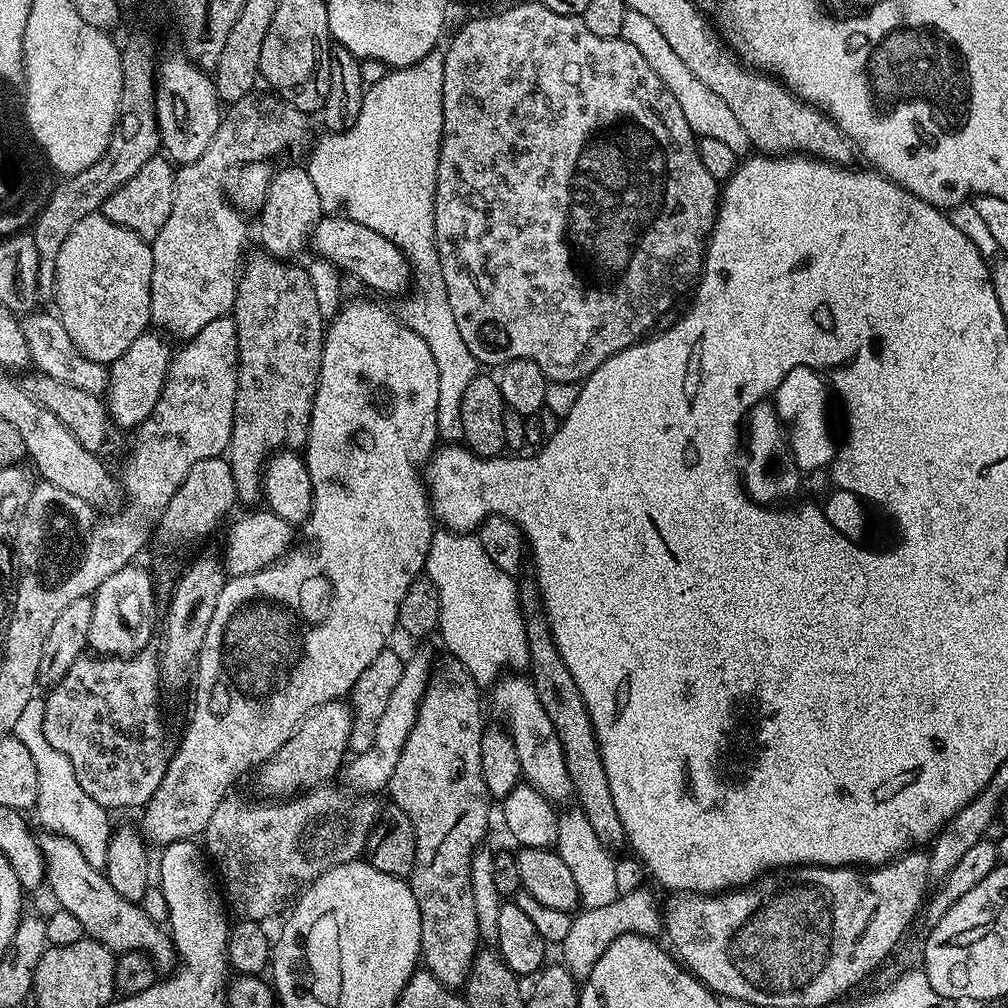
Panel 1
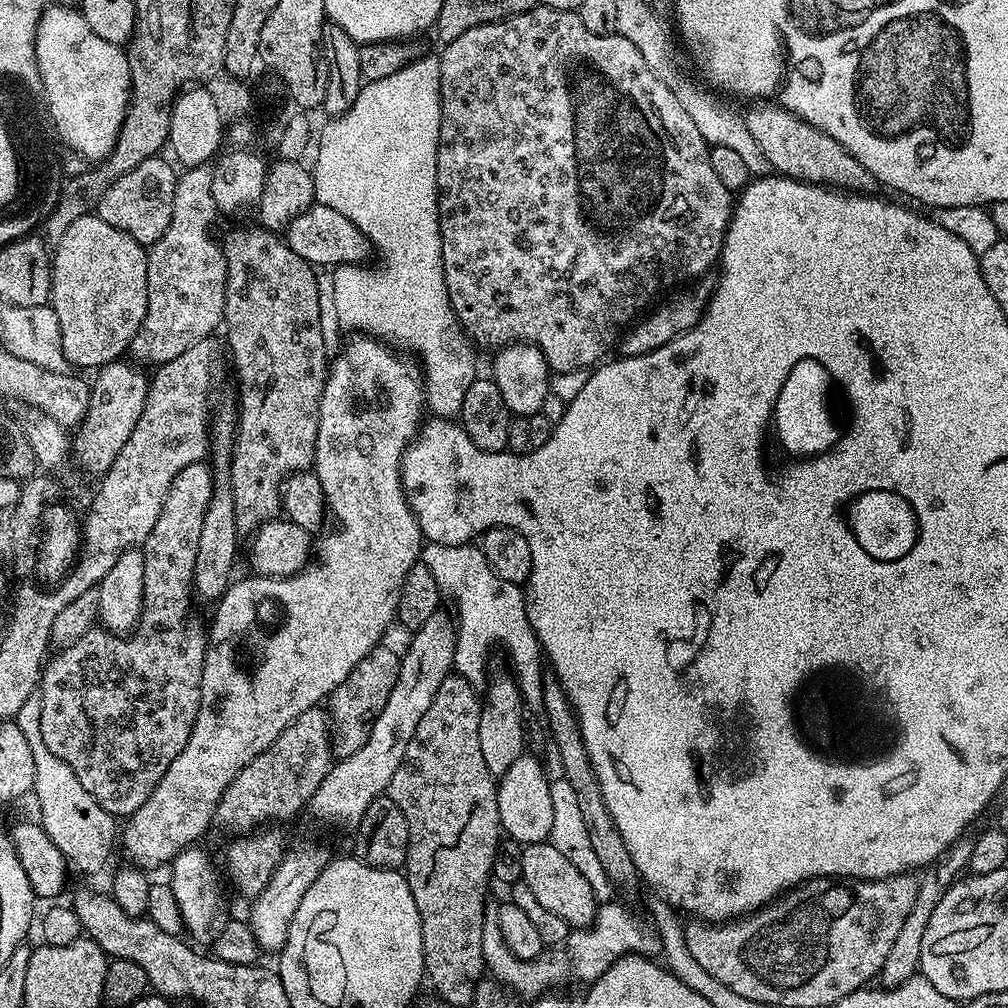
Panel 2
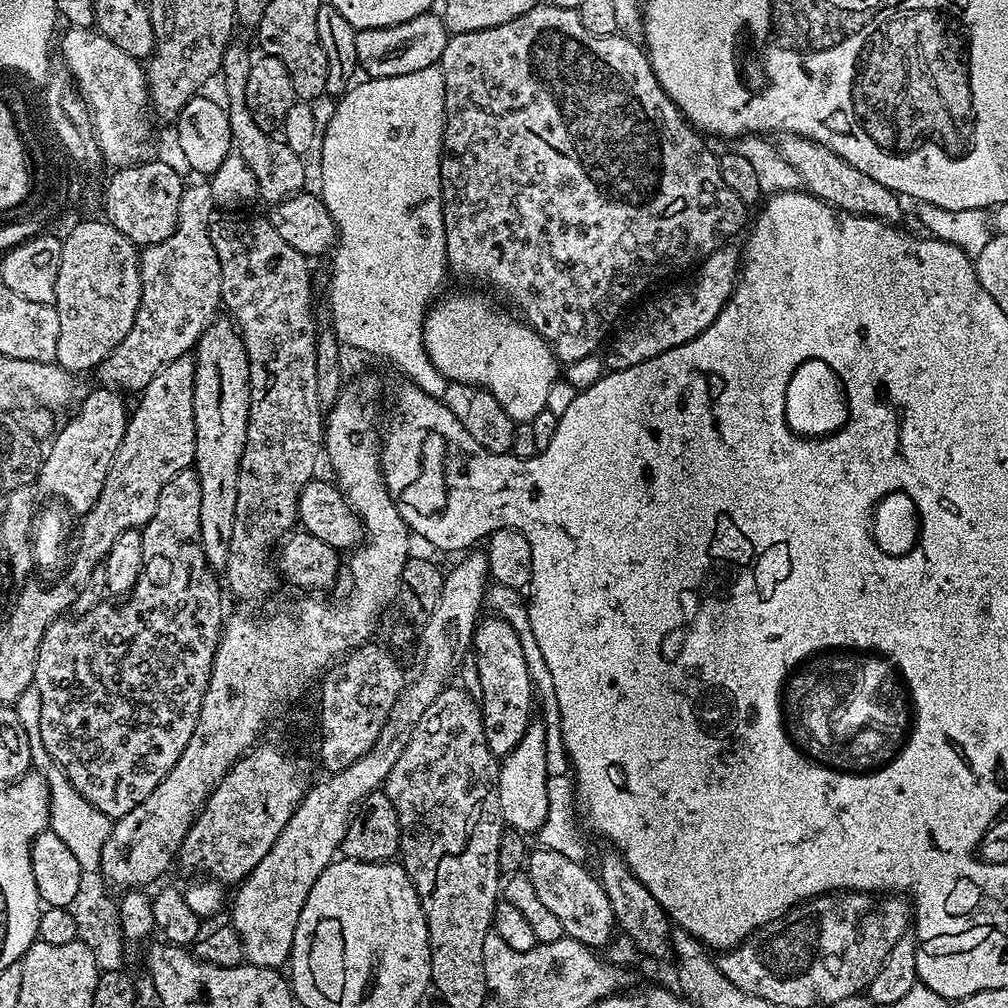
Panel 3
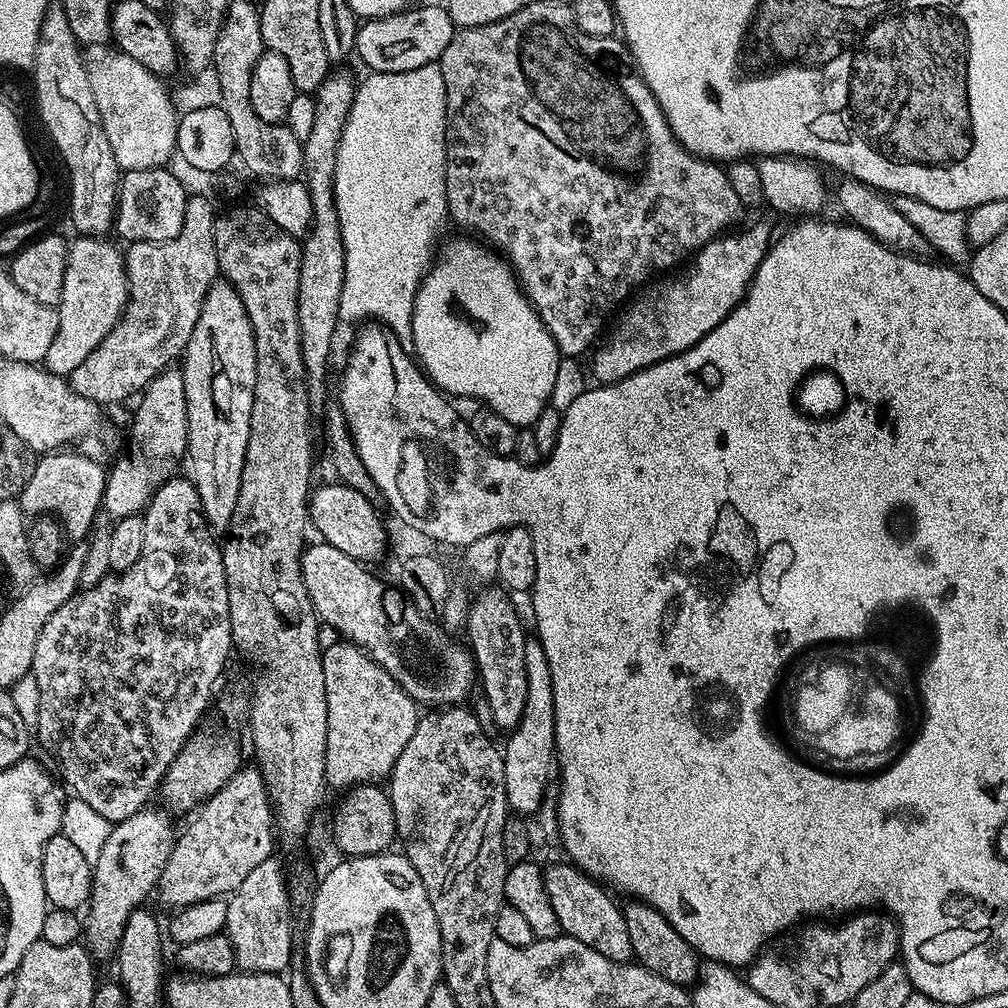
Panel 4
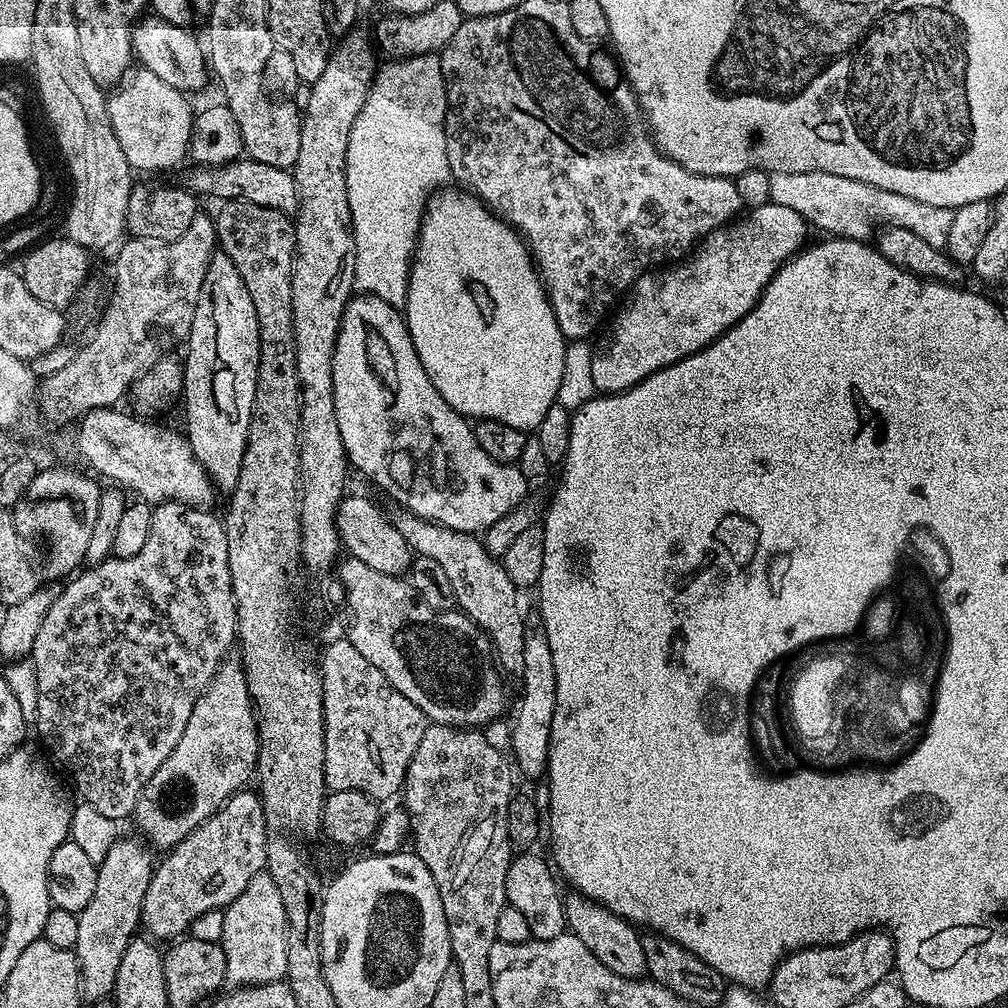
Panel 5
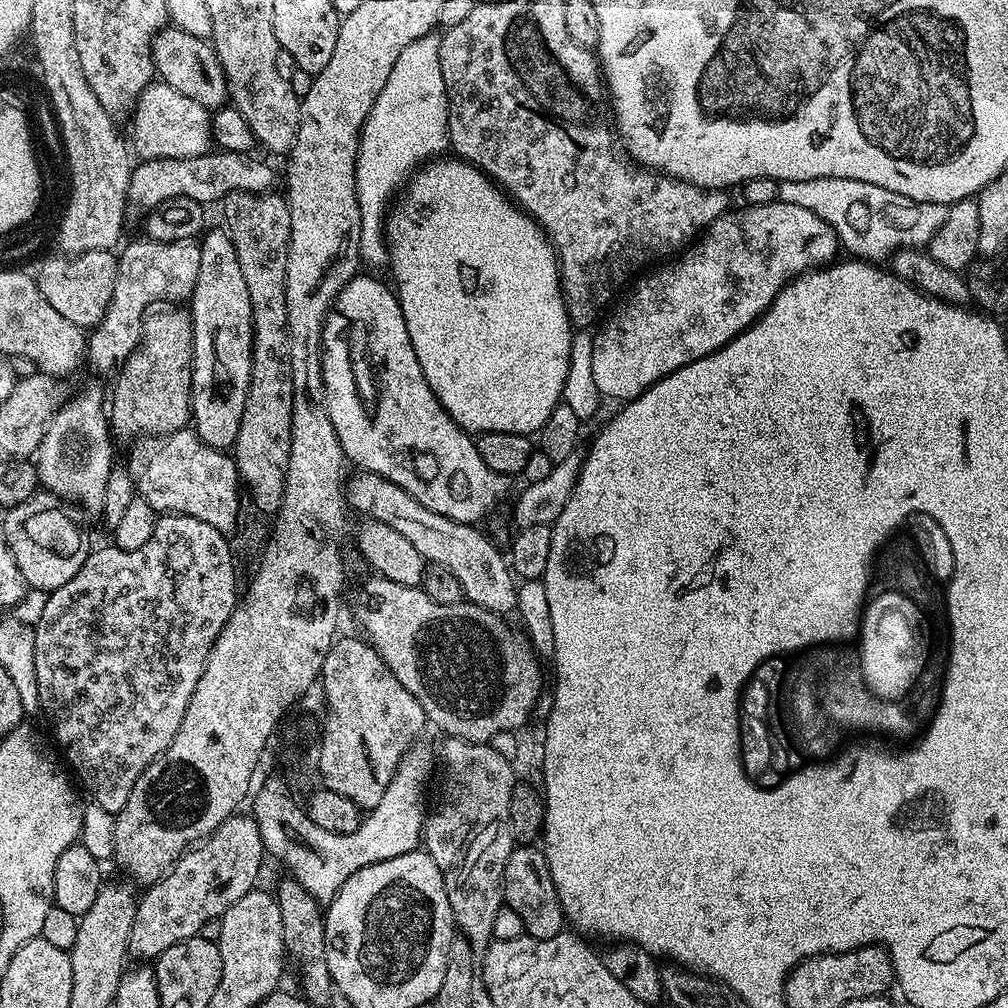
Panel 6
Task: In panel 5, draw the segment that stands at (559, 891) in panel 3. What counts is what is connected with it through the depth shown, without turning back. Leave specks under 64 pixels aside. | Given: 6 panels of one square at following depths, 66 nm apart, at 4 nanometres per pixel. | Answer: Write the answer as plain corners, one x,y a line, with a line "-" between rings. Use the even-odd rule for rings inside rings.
575,890
569,891
569,893
564,896
567,931
571,935
577,936
586,945
586,950
594,953
598,962
602,962
602,966
606,966
606,970
631,980
641,979
647,973
648,967
642,950
641,933
636,933
639,932
637,925
623,920
621,916
602,907
589,896
581,896

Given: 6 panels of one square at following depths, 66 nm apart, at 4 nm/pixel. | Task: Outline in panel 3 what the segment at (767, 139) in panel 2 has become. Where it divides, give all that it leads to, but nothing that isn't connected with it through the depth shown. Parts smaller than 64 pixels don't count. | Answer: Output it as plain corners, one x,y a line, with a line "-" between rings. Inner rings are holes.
787,134
779,137
778,151
790,166
800,175
800,184
825,204
831,204
833,208
842,212
853,212
856,216
873,216
875,220
882,220
893,226
901,223
904,216
904,208
901,197
892,192
882,182
874,182
870,174
862,174
850,162
838,158
834,150
822,146
813,140
807,140
805,136
789,136

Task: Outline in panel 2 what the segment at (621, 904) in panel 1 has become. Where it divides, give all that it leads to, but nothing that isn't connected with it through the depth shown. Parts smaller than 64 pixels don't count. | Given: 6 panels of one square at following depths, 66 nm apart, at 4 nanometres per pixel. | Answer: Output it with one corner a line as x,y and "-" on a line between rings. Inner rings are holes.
601,903
592,922
585,928
571,929
564,943
572,964
573,977
585,984
596,981
623,956
644,955
656,958
662,953
661,938
653,925
646,922
643,925
626,907
614,903

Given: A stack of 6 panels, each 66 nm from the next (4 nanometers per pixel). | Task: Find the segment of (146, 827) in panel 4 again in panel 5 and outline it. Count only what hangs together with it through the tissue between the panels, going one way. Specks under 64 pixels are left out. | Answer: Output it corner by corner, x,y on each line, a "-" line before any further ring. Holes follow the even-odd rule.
118,838
98,865
98,882
94,895
78,914
78,942
75,946
76,961
80,964
80,983
85,1001
95,1002
113,995
118,978
118,965
132,937
141,927
142,898
154,871
153,853
143,839

